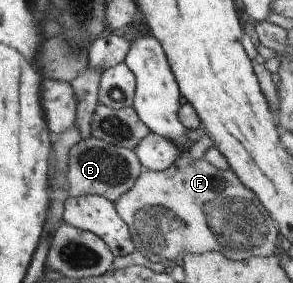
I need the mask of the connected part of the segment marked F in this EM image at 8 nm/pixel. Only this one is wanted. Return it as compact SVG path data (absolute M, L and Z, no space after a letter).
M182 153L162 171L142 169L133 186L113 204L129 229L135 249L164 267L181 265L186 254L221 253L231 260L248 260L252 256L267 258L276 249L275 221L258 198L238 181L232 170L219 170L204 158L194 159Z

